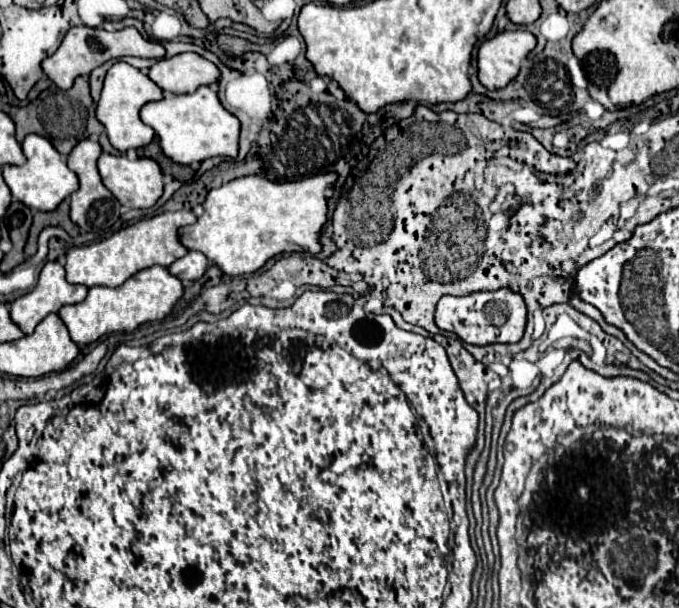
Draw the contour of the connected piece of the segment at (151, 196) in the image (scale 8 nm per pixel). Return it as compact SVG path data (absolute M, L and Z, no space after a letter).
M103 153L97 161L97 169L101 173L103 185L117 197L117 201L125 207L131 209L149 209L153 207L159 197L163 195L163 173L161 167L147 157L139 157L135 161L127 159L127 157L119 157L119 155L109 155Z

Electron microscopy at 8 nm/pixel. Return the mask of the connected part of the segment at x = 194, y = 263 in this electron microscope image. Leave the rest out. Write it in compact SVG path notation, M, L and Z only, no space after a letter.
M187 251L181 259L177 259L173 265L169 265L169 273L187 285L191 281L197 281L205 273L207 267L209 267L209 261L203 253Z

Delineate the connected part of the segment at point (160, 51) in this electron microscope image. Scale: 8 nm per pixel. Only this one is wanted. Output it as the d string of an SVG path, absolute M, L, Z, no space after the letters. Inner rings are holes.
M71 27L69 33L65 35L63 43L59 45L59 49L47 57L41 67L45 71L45 75L59 87L59 89L69 89L75 81L75 77L79 75L89 75L95 67L103 65L109 59L119 59L125 55L135 55L135 57L147 57L147 59L163 59L165 57L165 49L159 41L149 41L143 39L141 33L135 27L125 27L121 31L103 31L103 29L93 29L93 27Z

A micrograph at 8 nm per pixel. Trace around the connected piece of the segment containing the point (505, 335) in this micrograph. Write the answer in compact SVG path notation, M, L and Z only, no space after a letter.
M503 287L499 291L477 291L463 297L443 295L435 311L435 323L443 331L459 335L465 343L491 345L491 343L517 343L525 331L525 303L523 295Z

